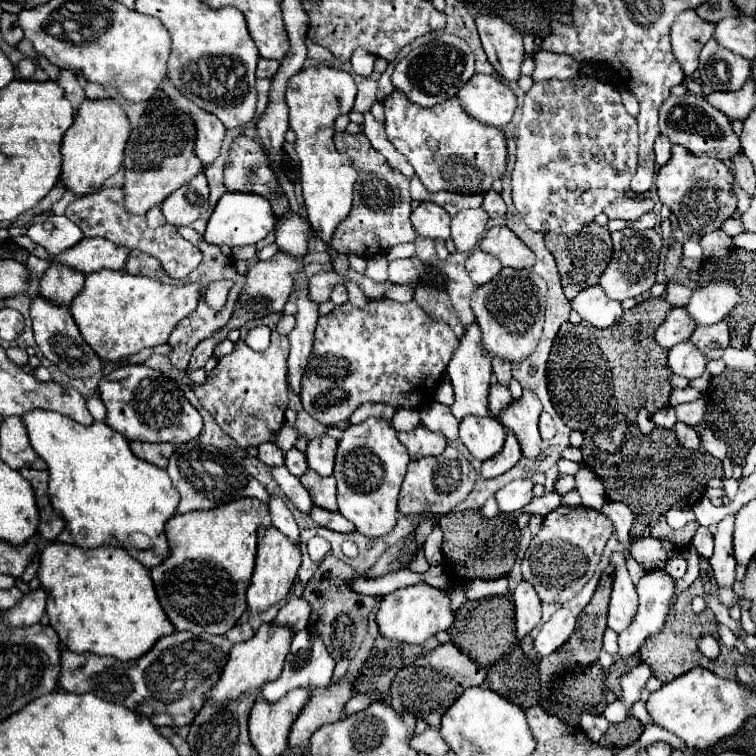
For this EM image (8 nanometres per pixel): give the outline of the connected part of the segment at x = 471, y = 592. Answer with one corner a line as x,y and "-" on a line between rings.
498,577
498,579
472,579
466,585
468,599
482,599
490,595
502,595
508,593
508,577

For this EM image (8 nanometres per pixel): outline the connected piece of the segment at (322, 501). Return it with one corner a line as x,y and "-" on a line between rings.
306,471
300,477
300,483
308,489
314,505
328,509
328,511
338,511
336,505
336,479
334,477
320,477
314,471

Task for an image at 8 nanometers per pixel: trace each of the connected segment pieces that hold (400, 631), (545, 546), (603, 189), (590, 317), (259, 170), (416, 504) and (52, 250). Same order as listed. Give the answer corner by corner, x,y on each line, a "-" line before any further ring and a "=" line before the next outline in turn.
416,583
410,587
402,587
390,595
386,595
380,603
376,621
378,629
384,637
396,639
396,641
406,641
414,645
422,645
428,637
448,631
456,619
456,613
450,605
450,595
444,589
430,587
428,583
=
560,505
544,517
540,531
522,559
524,581
536,589
540,601
544,603
564,603
572,599
592,579
612,531
612,521
600,511
=
578,73
572,79
548,79
534,83
524,95
522,121
518,125
518,149
512,171
512,199
524,223
542,233
572,235
594,221
604,207
626,195
638,167
638,125
622,105
612,83
=
592,285
580,291
570,303
572,303
572,309
576,309
584,321
588,321
598,329
614,325
624,313
620,303
608,299
598,285
=
236,135
230,143
230,151
228,151
228,159
226,159
226,171
224,171
224,185
228,191
258,193
262,197
268,197
276,215
280,215
288,209
286,195
282,191
274,193
274,189
278,187
278,179
276,179
276,173
272,171
272,167
268,163
268,157
262,151
262,145
248,135
=
448,445
440,455
416,459
408,465
408,473
400,489
398,511
402,515
414,515
414,513
426,513
426,511
434,515
446,515
470,495
470,491
474,489
474,483
476,483
474,467
458,449
=
50,215
50,217
30,225
26,235
34,243
42,245
48,251
48,255
52,255
52,257
74,247
84,237
80,227
76,227
72,221
68,221
66,215

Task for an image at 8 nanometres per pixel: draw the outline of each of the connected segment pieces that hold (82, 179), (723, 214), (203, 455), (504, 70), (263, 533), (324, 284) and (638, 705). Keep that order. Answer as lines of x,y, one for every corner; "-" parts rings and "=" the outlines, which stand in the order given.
86,99
78,109
72,127
62,137
62,147
60,147
62,185
78,197
98,191
104,185
104,181
122,167
128,133
130,133
128,117
114,99
104,99
104,101
=
682,145
672,147
670,161
664,167
660,167
656,175
660,201
672,209
680,229
686,235
700,235
700,237
720,229
722,223
734,215
738,199
732,191
732,183
734,175
732,169
726,167
726,163
708,155
696,157
=
196,441
178,445
170,457
166,471
182,497
178,505
178,513
188,513
196,509
214,509
218,505
242,497
254,497
260,499
262,503
268,503
268,491
244,469
244,465
240,465
230,453
224,453
216,447
200,445
=
492,15
476,17
476,27
480,33
482,47
488,55
488,61
504,79
516,81
520,77
520,65
524,59
520,31
=
272,525
270,527
258,527
256,567
254,567
254,575
252,575
252,581
250,581
248,591
246,591
248,611
266,611
268,607
286,599
300,563
302,563
300,543
292,541
290,537
286,537
282,531
278,531
=
320,271
310,279
310,297
316,303
324,303
330,299
330,291
334,285
344,283
344,275
336,271
=
636,701
634,705
632,705
632,715
642,723
642,725
650,725
650,723
654,723
652,721
652,717
648,715
648,711
646,711
646,703
644,701

